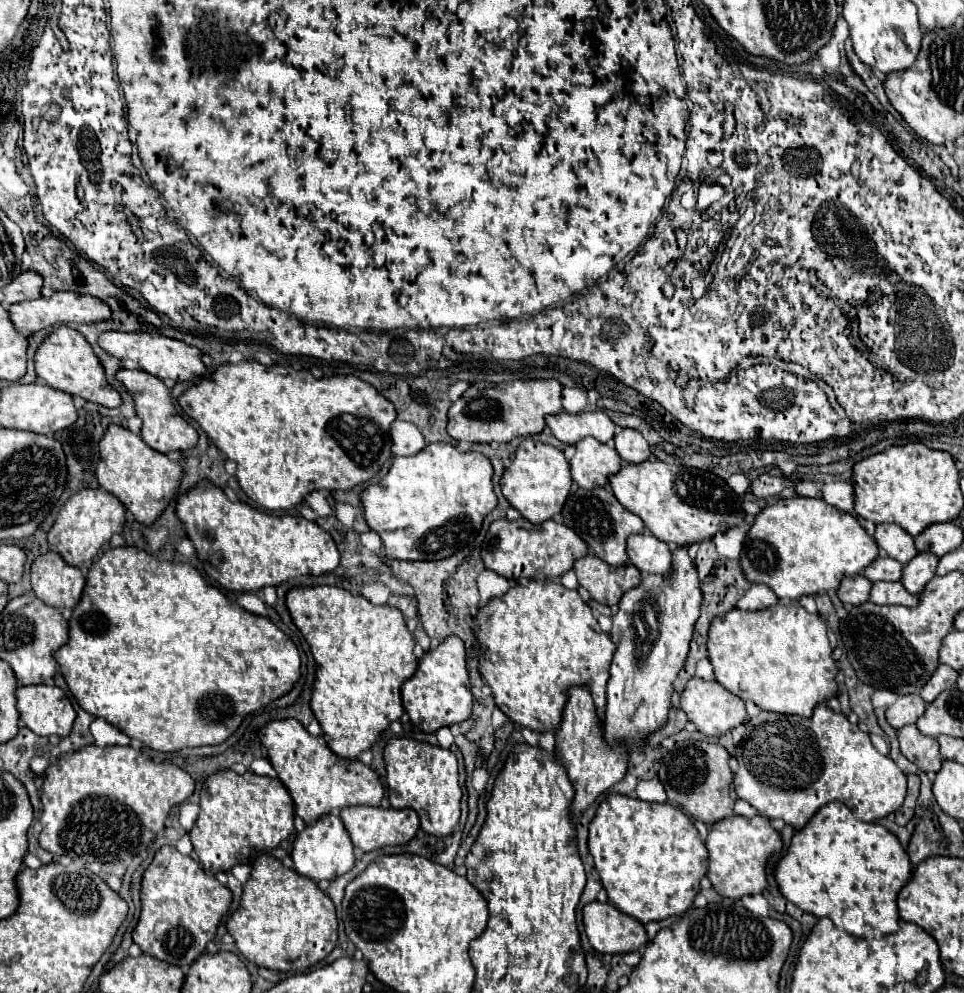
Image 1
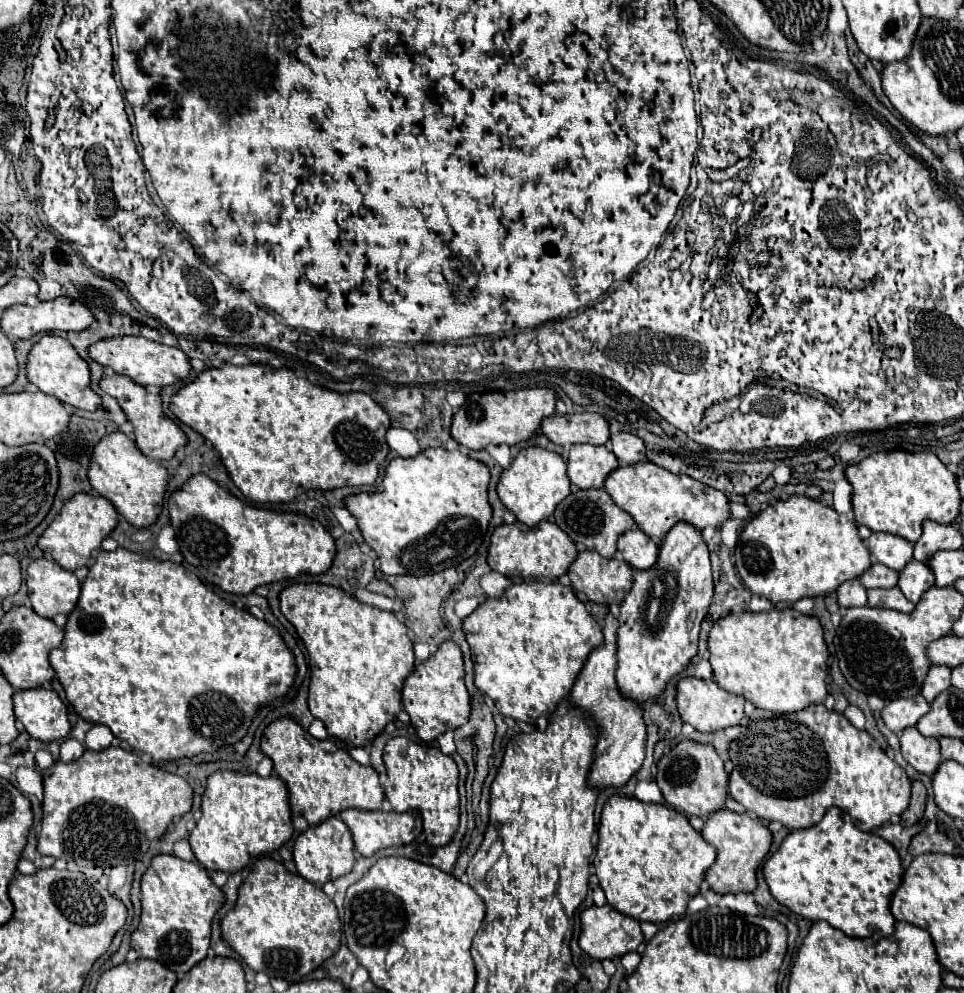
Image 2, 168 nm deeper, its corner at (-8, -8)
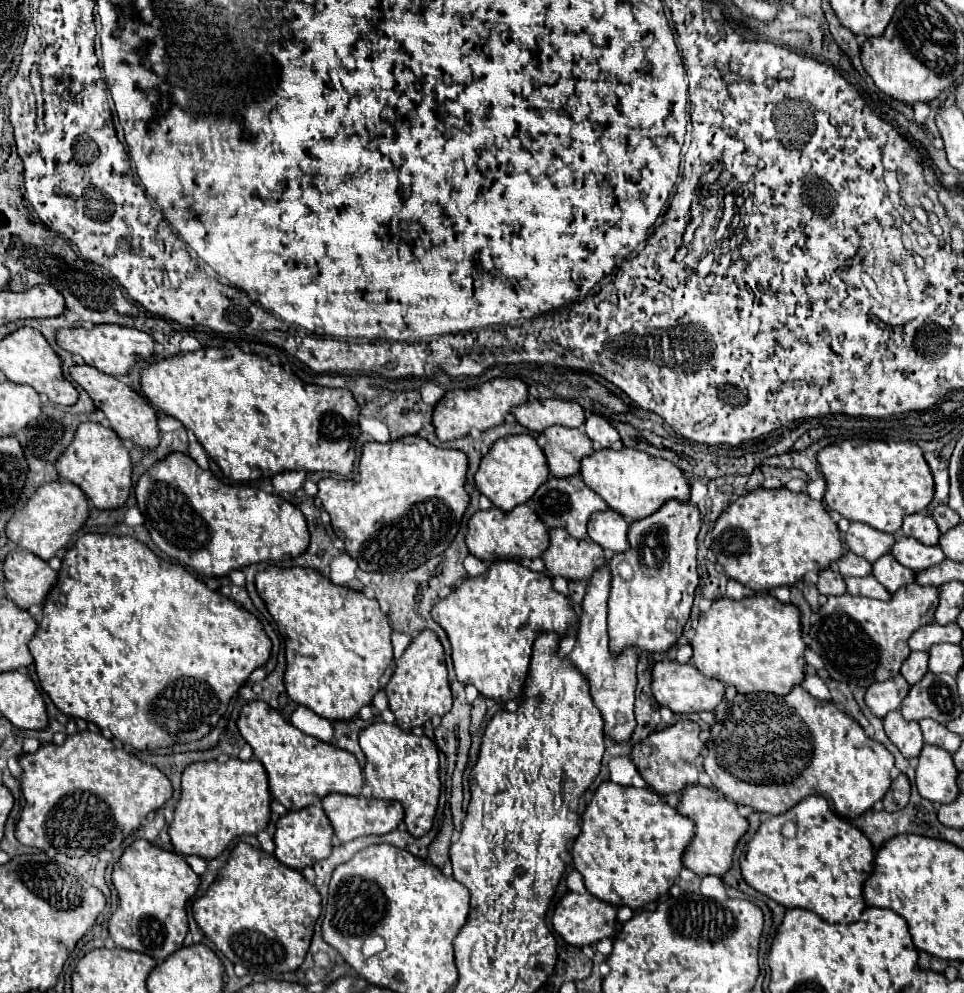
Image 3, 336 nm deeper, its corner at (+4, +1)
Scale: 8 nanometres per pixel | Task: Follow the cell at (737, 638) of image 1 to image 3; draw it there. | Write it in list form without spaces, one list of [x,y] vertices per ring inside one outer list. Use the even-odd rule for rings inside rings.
[[[768,593],[740,601],[714,601],[710,611],[698,617],[692,647],[692,663],[696,669],[724,685],[734,685],[738,693],[788,695],[794,685],[804,681],[806,645],[802,639],[800,611],[794,605],[780,603]]]

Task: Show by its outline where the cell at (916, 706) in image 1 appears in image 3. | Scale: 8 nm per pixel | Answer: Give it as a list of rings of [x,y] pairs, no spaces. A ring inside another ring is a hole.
[[[898,675],[898,677],[892,677],[890,681],[870,685],[866,691],[866,705],[876,717],[882,719],[886,713],[900,709],[908,691],[910,691],[910,685],[904,681],[902,675]]]

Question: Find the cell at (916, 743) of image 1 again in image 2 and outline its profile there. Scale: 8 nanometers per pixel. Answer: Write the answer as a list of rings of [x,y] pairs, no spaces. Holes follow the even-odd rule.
[[[906,728],[900,736],[900,748],[902,756],[908,764],[912,764],[918,772],[932,776],[940,762],[940,744],[936,738],[926,738],[918,732],[918,728]]]

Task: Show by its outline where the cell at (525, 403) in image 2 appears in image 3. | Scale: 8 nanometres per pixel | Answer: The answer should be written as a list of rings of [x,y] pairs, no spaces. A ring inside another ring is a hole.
[[[492,379],[488,383],[482,383],[472,389],[454,389],[448,391],[434,407],[432,425],[436,427],[436,437],[440,441],[452,441],[466,437],[470,429],[486,431],[492,427],[498,427],[506,421],[506,415],[518,405],[524,405],[528,401],[528,385],[522,379]]]

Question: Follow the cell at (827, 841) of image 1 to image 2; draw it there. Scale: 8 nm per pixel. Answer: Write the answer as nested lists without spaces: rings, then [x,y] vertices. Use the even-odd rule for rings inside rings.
[[[830,808],[826,816],[812,828],[794,830],[790,832],[780,848],[764,862],[762,874],[770,888],[770,894],[784,904],[794,914],[800,914],[808,920],[826,920],[830,926],[842,930],[852,938],[886,938],[894,930],[894,918],[888,914],[890,896],[896,892],[898,884],[902,882],[902,862],[898,852],[890,842],[884,838],[862,832],[854,826],[850,814],[840,808]]]

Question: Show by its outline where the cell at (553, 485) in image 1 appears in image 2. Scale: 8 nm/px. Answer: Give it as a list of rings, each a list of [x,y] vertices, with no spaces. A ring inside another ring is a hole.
[[[528,446],[522,448],[512,460],[510,468],[502,472],[496,490],[500,502],[516,516],[516,520],[526,526],[536,526],[540,520],[546,520],[554,508],[570,494],[570,480],[560,454],[540,446]]]

